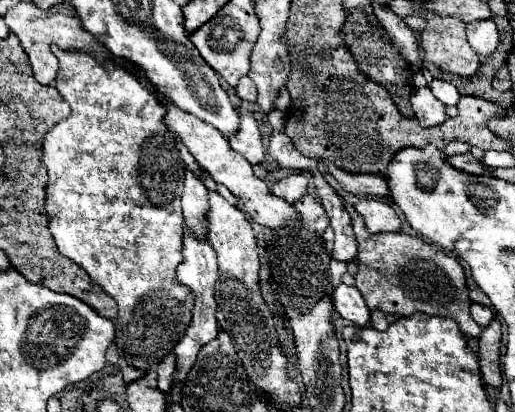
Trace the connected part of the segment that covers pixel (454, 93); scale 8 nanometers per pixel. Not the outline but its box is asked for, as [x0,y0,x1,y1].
[430,79,460,105]

